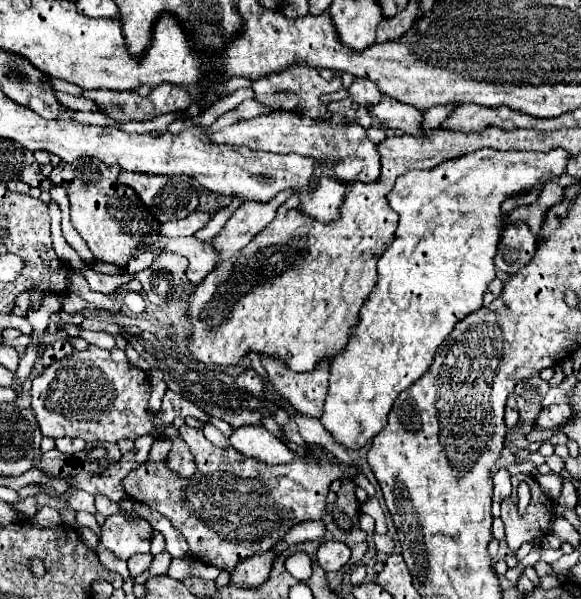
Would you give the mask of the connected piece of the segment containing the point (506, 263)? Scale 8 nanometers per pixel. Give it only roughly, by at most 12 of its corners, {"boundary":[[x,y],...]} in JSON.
{"boundary":[[528,225],[506,227],[496,269],[514,275],[536,253]]}

